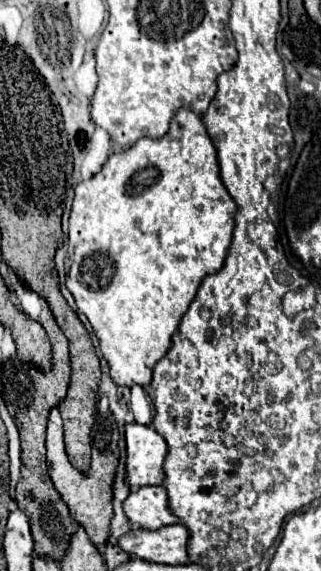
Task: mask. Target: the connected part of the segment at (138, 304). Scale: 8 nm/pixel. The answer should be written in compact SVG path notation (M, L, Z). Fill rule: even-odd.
M180 108L176 116L170 122L170 130L162 138L140 138L136 144L132 144L128 150L120 150L108 158L108 162L102 166L98 174L92 176L92 180L84 180L76 186L76 196L72 202L70 212L70 228L68 228L68 256L66 256L66 288L72 292L76 306L80 312L86 314L88 322L92 324L92 330L96 338L100 340L100 350L110 366L110 376L118 386L146 386L152 380L152 368L154 364L168 352L172 344L172 336L178 330L180 318L192 304L202 280L214 272L218 272L226 260L228 246L234 232L234 214L236 214L236 202L224 188L224 182L220 178L220 166L218 166L218 152L208 136L206 124L202 116L194 114L188 108Z

